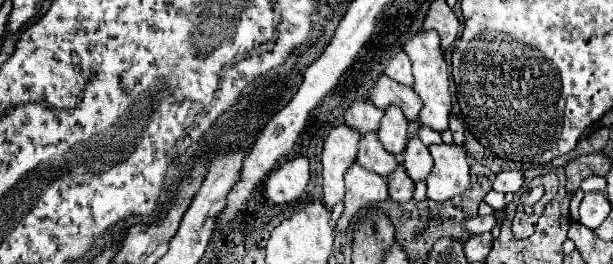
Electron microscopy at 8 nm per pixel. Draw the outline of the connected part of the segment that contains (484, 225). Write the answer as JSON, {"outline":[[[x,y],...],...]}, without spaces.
{"outline":[[[492,213],[492,215],[486,215],[486,217],[474,217],[474,219],[468,219],[468,221],[464,223],[464,227],[466,227],[470,233],[486,233],[486,231],[490,231],[490,229],[496,227],[496,225],[500,225],[500,221],[496,219],[494,213]]]}

